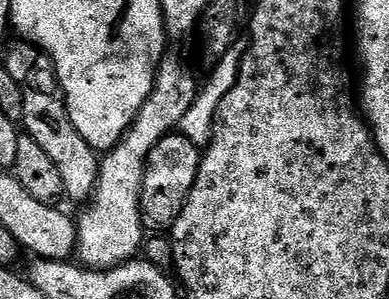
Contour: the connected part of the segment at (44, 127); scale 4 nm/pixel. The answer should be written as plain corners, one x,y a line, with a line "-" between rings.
55,80
50,82
49,90
24,91
24,116
21,124
23,130
25,126
24,133
55,163
63,181
66,199
83,204
92,197
95,189
99,160
96,151
90,148
71,124
60,83

